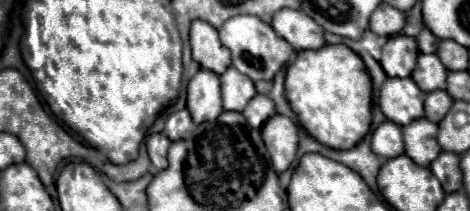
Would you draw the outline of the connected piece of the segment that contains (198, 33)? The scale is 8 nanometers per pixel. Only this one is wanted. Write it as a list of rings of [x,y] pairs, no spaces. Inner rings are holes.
[[[194,21],[190,29],[192,59],[202,69],[222,75],[230,67],[230,51],[220,43],[218,31],[206,21]]]

